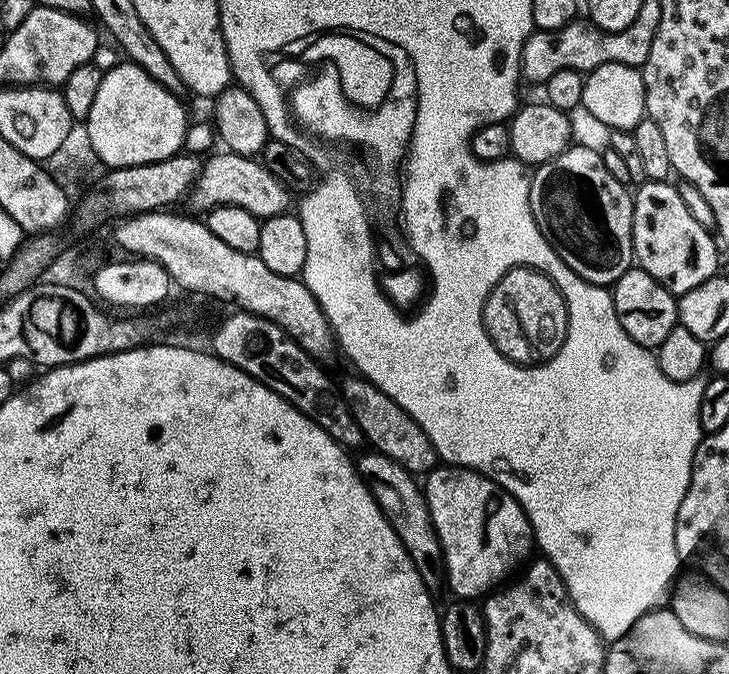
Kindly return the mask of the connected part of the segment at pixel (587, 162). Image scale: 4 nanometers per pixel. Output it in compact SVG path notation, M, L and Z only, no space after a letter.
M569 146L553 160L539 165L530 176L530 210L534 214L534 222L538 230L550 242L552 249L586 282L611 286L615 284L628 268L633 267L632 255L632 202L633 193L625 184L618 182L610 170L606 170L604 157L592 148L576 148Z

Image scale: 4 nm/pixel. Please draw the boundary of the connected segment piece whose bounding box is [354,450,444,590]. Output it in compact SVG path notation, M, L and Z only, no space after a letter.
M375 450L367 451L361 451L359 453L361 456L355 457L356 473L368 485L370 494L374 502L378 502L386 522L394 526L394 534L398 534L402 546L406 546L406 554L410 554L410 562L414 562L424 585L429 590L436 590L436 587L439 584L441 587L442 584L444 555L442 546L438 542L438 534L432 525L423 487L418 483L417 477L402 466L398 466L394 458L386 458L386 454Z

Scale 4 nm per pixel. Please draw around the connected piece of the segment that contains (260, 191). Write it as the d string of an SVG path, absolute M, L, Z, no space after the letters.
M220 150L217 156L203 161L200 176L190 193L190 201L197 208L197 213L207 214L221 204L229 204L238 206L257 218L285 215L292 198L293 193L289 191L287 184L278 179L259 159L227 150Z

